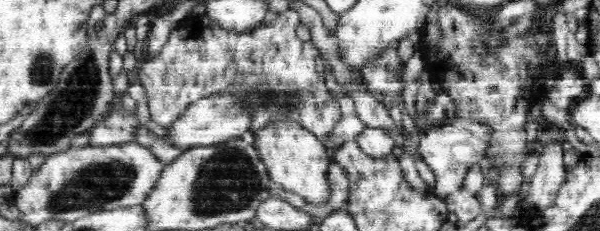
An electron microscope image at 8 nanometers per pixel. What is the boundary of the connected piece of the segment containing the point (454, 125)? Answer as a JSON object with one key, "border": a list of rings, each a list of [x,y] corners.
{"border":[[[457,117],[450,124],[428,127],[425,137],[420,141],[418,152],[434,173],[436,183],[433,192],[436,195],[446,199],[448,195],[461,189],[467,171],[486,157],[489,134],[488,129],[479,122]]]}

